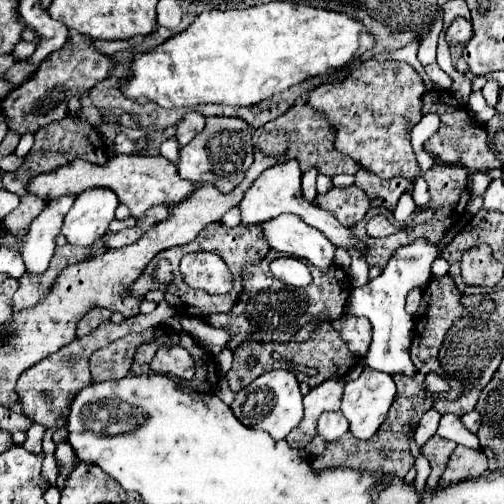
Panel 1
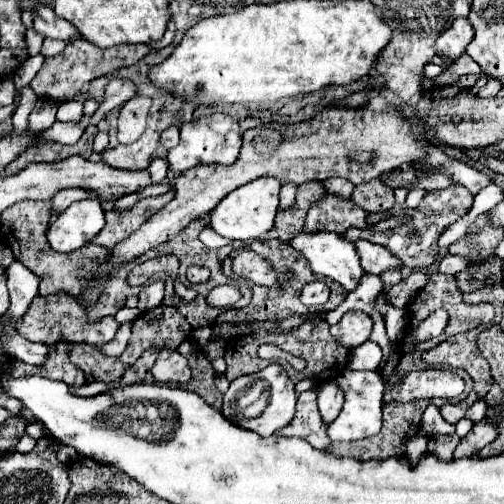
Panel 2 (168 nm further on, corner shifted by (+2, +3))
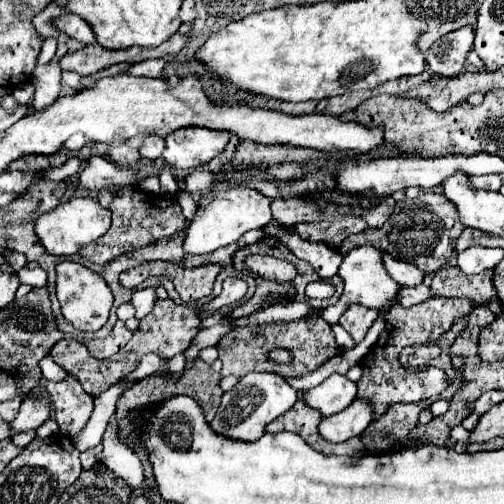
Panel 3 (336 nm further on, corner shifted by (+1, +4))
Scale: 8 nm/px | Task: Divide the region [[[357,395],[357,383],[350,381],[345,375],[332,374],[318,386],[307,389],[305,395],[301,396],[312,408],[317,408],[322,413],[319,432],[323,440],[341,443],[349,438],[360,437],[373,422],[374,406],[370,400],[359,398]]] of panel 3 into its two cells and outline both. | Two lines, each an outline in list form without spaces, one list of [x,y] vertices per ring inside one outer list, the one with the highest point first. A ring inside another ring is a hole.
[[[332,374],[318,386],[307,389],[301,398],[312,408],[317,408],[323,417],[342,412],[357,400],[357,383],[341,374]]]
[[[368,399],[353,400],[342,412],[323,417],[319,424],[320,436],[332,443],[341,443],[349,438],[360,437],[373,422],[374,406]]]

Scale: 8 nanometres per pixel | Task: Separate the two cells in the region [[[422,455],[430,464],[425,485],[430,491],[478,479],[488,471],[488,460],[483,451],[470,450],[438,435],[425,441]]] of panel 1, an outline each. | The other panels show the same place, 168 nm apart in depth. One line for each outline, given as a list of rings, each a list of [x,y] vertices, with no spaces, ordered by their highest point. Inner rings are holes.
[[[438,435],[429,438],[422,445],[422,455],[427,459],[428,464],[430,464],[430,474],[425,485],[430,491],[438,489],[439,479],[456,447],[457,443],[441,438]]]
[[[459,444],[452,452],[439,479],[438,489],[463,483],[465,480],[478,479],[485,471],[488,471],[488,460],[483,451],[470,450]]]

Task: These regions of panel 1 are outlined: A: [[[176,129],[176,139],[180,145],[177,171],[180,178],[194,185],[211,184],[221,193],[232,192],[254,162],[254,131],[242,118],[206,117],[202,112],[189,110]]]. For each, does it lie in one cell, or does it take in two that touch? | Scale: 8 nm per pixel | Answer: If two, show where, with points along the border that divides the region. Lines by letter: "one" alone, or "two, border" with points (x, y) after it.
A: two, border (206, 117), (205, 125), (202, 129), (180, 147)

